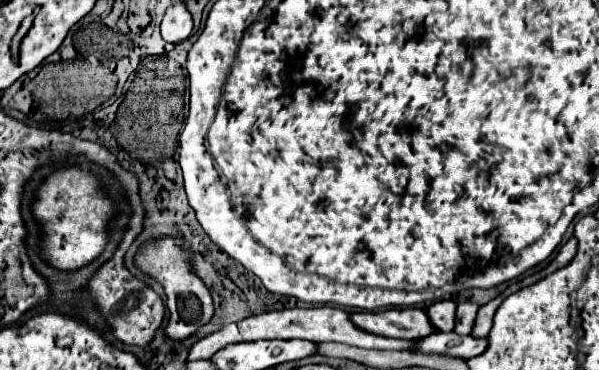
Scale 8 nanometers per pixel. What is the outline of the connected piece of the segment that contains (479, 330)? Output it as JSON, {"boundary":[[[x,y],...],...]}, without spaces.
{"boundary":[[[519,284],[507,286],[505,292],[501,292],[497,298],[493,298],[491,302],[487,302],[487,304],[483,304],[483,306],[479,308],[479,314],[477,314],[477,318],[475,318],[475,330],[471,330],[471,336],[475,336],[475,338],[485,338],[485,336],[487,336],[487,332],[491,330],[491,324],[493,324],[493,314],[495,314],[495,310],[499,308],[499,304],[501,304],[509,294],[513,294],[517,288],[519,288]]]}

